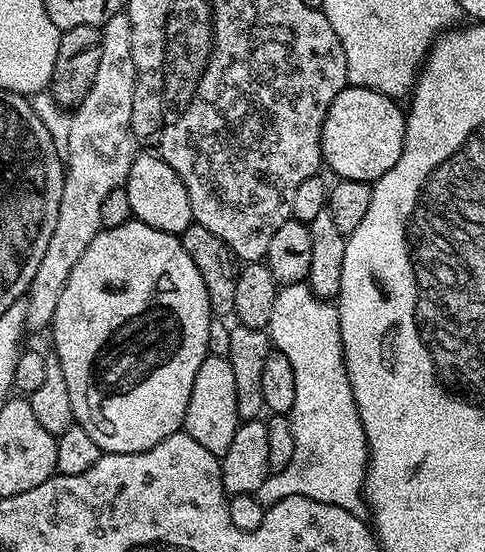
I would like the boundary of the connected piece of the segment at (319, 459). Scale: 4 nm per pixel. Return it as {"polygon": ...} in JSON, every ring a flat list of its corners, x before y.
{"polygon":[[309,283,281,285,276,302,272,305,268,331,271,345,277,351,283,352,288,362,292,362,292,370,296,374,296,402,288,414,292,435,296,438,296,450,292,454,292,462,288,462,284,470,267,476,264,486,260,486,256,494,258,501,264,506,269,506,284,498,303,496,321,504,335,504,340,506,340,510,348,510,353,516,362,516,368,508,364,489,370,451,346,373,337,307,329,299,317,296,310,289]]}

